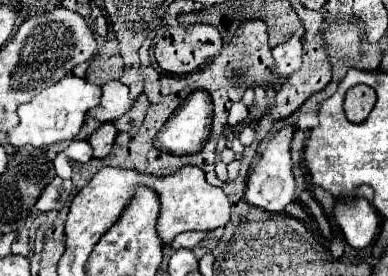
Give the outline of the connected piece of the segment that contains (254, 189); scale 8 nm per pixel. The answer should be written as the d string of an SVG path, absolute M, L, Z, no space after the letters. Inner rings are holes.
M283 127L267 145L265 153L261 155L261 161L255 165L255 169L249 175L247 181L247 191L245 191L245 199L247 203L261 207L265 211L273 211L273 213L283 213L285 207L293 201L295 197L295 175L293 175L293 161L291 161L291 139L293 139L293 127Z

